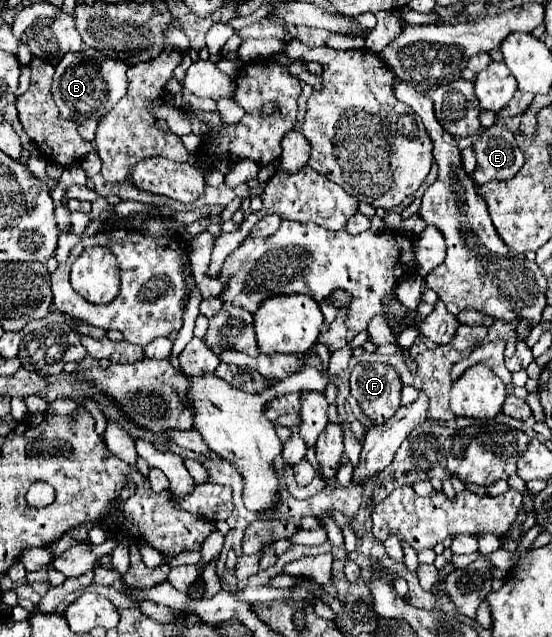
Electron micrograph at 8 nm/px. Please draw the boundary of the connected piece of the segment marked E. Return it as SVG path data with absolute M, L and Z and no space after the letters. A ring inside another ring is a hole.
M495 122L491 128L483 130L473 148L477 154L473 180L479 186L493 180L509 180L523 166L523 154L515 142L515 136L503 122Z

